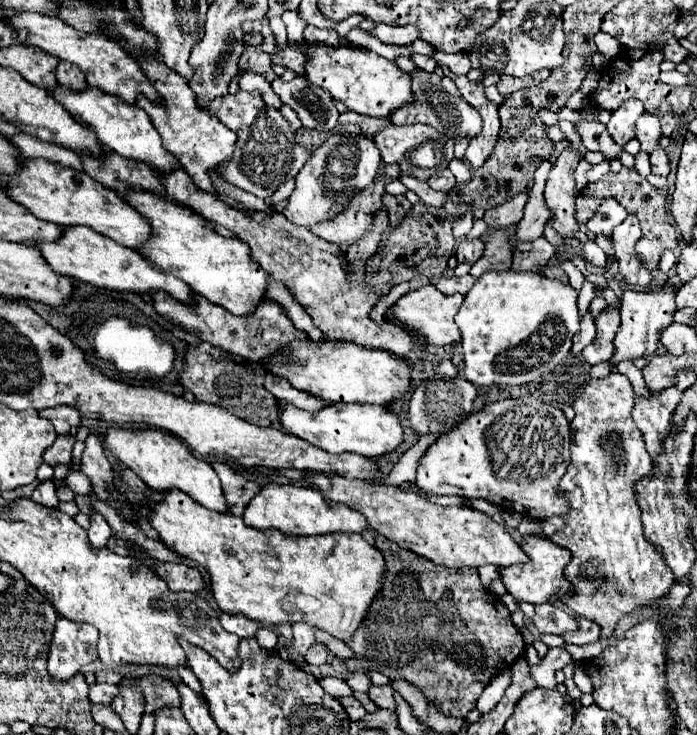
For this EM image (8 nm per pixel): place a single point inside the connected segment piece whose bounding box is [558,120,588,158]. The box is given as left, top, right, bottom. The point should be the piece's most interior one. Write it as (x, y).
(567, 127)

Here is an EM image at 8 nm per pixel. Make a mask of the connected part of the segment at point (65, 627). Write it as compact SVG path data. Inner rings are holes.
M59 618L55 624L47 672L53 682L67 682L79 674L85 664L97 658L97 632L91 624L71 624Z

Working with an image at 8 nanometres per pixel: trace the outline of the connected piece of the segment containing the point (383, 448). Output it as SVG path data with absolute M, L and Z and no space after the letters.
M277 400L279 408L279 424L287 434L299 436L307 440L309 444L327 450L331 454L341 452L353 452L361 456L381 456L387 452L393 452L401 440L403 430L399 424L399 418L385 410L385 406L369 406L369 404L329 404L321 408L319 412L311 414L305 410L295 408L289 402Z

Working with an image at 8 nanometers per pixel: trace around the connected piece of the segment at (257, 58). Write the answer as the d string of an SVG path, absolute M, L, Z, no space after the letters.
M247 46L243 50L243 56L239 58L239 68L241 70L253 70L265 76L267 82L273 82L277 74L271 70L271 58L267 52L263 52L259 46Z

